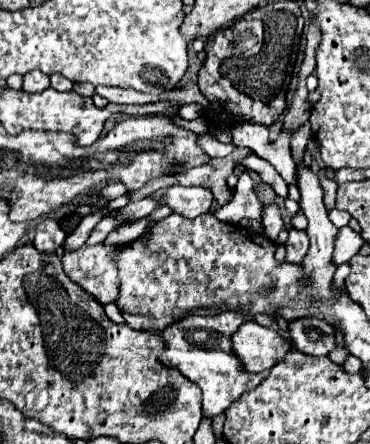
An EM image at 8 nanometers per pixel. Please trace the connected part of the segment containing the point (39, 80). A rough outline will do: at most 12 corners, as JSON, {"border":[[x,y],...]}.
{"border":[[29,71],[23,91],[41,93],[49,87],[49,75]]}

